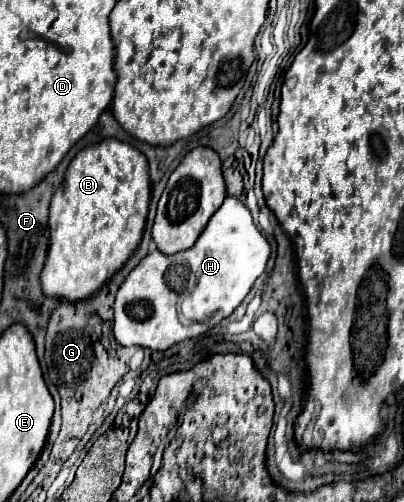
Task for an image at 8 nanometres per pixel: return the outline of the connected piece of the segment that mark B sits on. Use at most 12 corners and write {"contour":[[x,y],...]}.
{"contour":[[82,149],[50,205],[48,297],[92,297],[136,251],[146,157]]}

